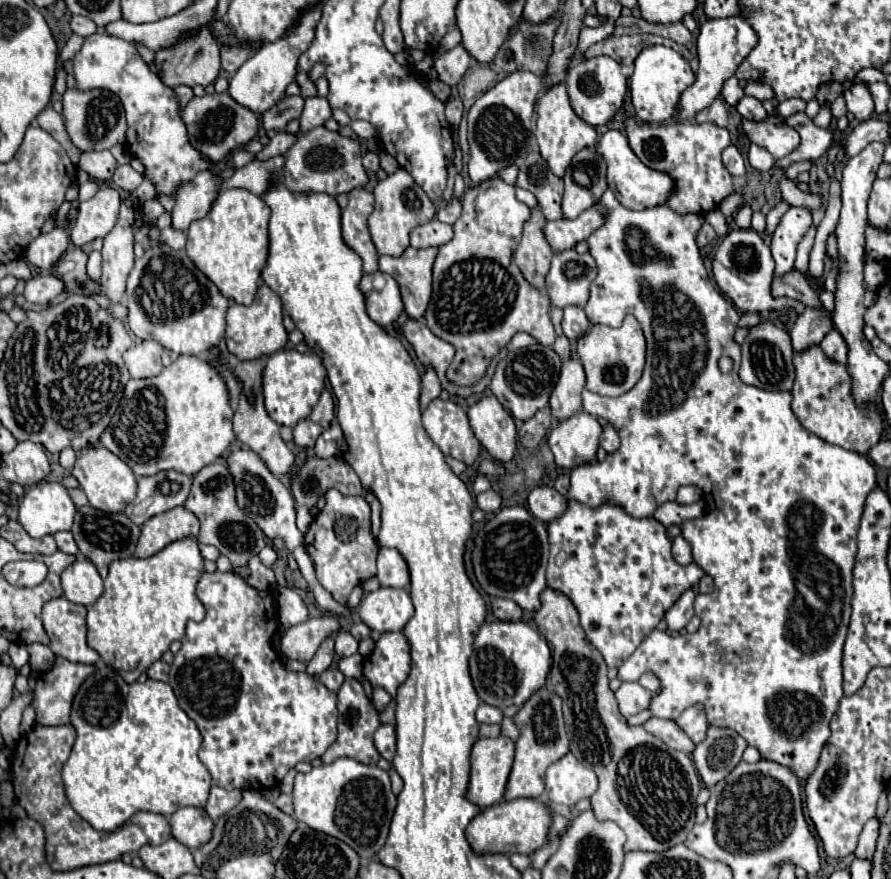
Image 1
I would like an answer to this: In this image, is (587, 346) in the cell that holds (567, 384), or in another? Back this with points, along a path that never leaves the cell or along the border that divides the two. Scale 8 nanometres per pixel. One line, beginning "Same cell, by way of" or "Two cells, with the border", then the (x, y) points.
Two cells, with the border (576, 356), (579, 358), (579, 360), (582, 362), (582, 365), (584, 366), (586, 376), (585, 388)

